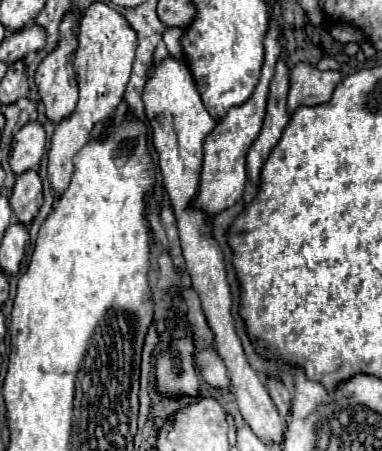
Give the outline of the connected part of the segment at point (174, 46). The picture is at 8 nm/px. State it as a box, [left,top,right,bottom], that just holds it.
[162,27,182,61]

